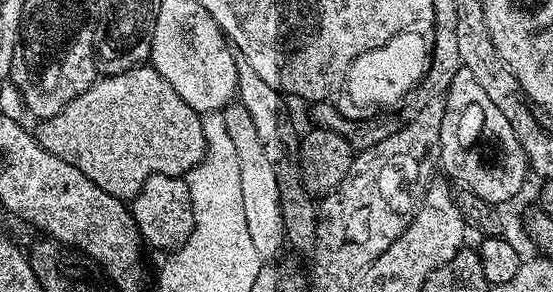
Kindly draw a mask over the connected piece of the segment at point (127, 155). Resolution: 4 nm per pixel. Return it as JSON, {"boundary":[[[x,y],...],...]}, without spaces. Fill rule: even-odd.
{"boundary":[[[150,64],[134,66],[123,74],[99,77],[59,114],[41,119],[37,125],[32,133],[45,150],[52,152],[52,156],[60,156],[60,160],[68,160],[68,164],[80,168],[92,184],[123,200],[133,200],[140,188],[144,188],[144,180],[153,174],[186,175],[193,166],[200,164],[206,151],[200,114],[190,108]]]}

